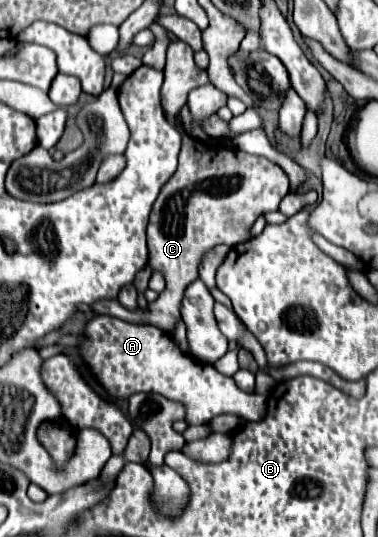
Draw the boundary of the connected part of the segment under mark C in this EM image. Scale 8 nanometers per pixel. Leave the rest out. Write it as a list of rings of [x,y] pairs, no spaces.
[[[183,138],[179,166],[161,188],[147,226],[147,246],[151,270],[163,274],[167,286],[147,312],[129,312],[117,300],[93,304],[97,314],[109,314],[133,324],[153,324],[165,332],[179,318],[179,304],[187,284],[199,276],[203,256],[219,244],[241,244],[249,238],[249,228],[257,216],[277,210],[289,192],[287,174],[263,156],[241,152],[235,146],[213,146],[201,140]]]

